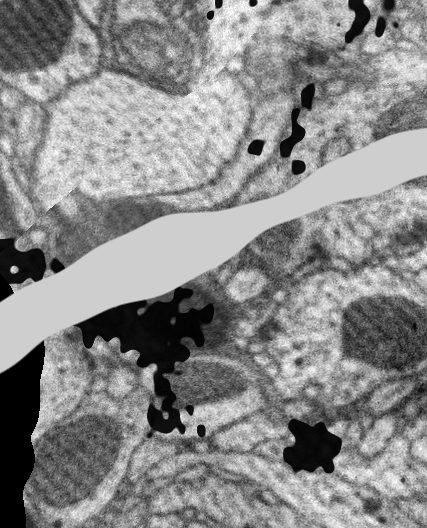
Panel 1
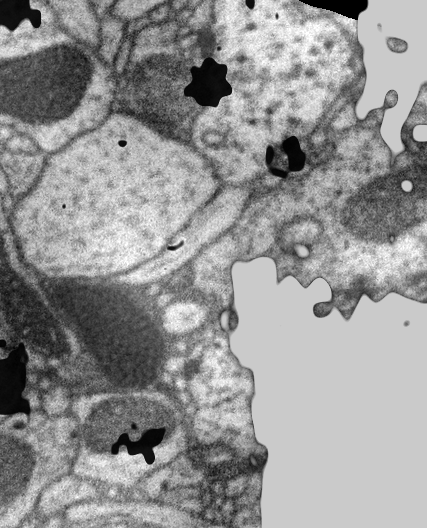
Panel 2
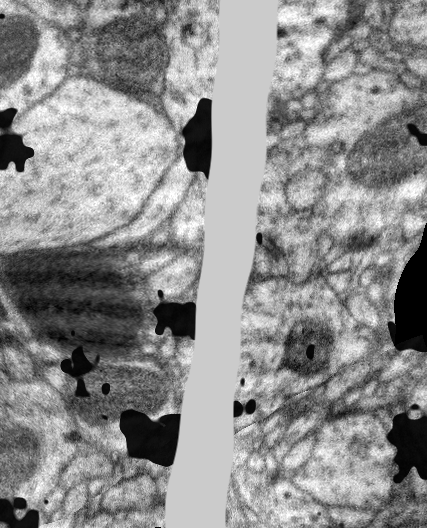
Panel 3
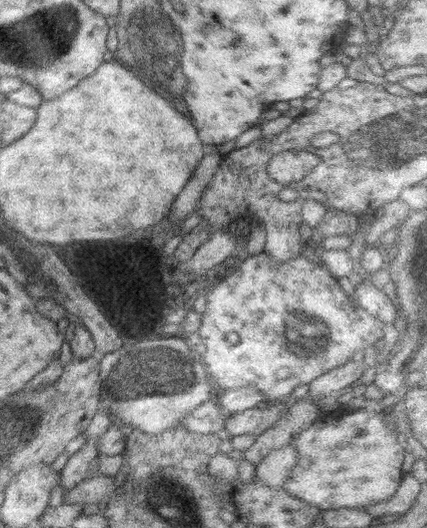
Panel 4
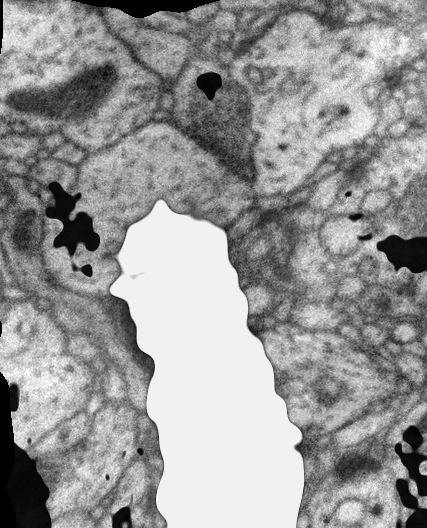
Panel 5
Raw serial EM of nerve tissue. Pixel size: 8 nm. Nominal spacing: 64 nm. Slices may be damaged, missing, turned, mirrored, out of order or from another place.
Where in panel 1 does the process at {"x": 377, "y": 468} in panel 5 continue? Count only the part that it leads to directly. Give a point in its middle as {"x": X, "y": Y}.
{"x": 394, "y": 474}

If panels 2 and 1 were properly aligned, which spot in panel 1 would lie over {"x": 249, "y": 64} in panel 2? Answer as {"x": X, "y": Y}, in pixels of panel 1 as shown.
{"x": 230, "y": 11}

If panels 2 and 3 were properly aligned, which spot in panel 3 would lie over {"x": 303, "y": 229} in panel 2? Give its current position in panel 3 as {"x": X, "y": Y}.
{"x": 308, "y": 185}

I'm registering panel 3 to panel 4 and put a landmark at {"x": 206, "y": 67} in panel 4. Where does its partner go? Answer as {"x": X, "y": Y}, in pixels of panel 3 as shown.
{"x": 183, "y": 70}

